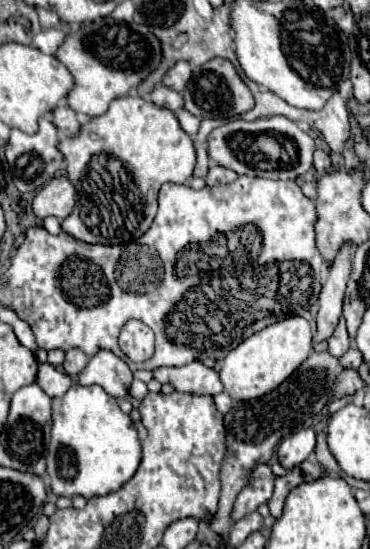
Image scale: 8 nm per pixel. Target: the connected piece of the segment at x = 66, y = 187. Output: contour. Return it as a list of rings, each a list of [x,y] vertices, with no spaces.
[[[57,176],[37,192],[33,200],[33,212],[37,218],[55,216],[63,220],[71,214],[73,204],[75,204],[73,184],[65,176]]]

